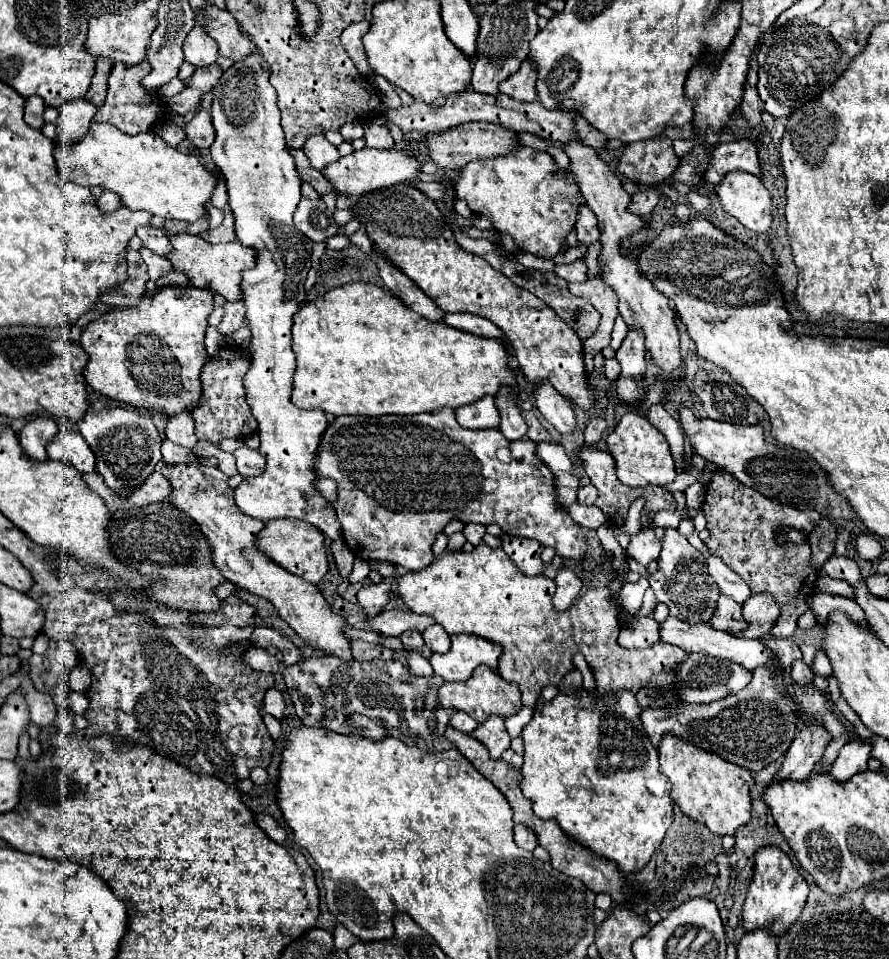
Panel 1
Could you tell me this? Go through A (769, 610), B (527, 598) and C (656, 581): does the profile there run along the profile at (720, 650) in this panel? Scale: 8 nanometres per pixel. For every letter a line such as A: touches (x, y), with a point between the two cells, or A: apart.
A: touches (747, 638)
B: touches (674, 645)
C: touches (688, 621)

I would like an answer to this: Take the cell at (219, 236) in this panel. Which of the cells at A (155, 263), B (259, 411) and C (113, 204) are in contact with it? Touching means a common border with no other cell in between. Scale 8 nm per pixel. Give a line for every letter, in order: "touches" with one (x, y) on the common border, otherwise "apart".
A: apart
B: touches (233, 222)
C: apart

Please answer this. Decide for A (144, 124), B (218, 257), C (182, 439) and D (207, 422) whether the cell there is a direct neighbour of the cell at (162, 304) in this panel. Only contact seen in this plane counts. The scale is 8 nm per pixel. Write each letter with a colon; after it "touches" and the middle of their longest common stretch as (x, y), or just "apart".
A: apart
B: touches (203, 287)
C: touches (179, 411)
D: touches (201, 385)

